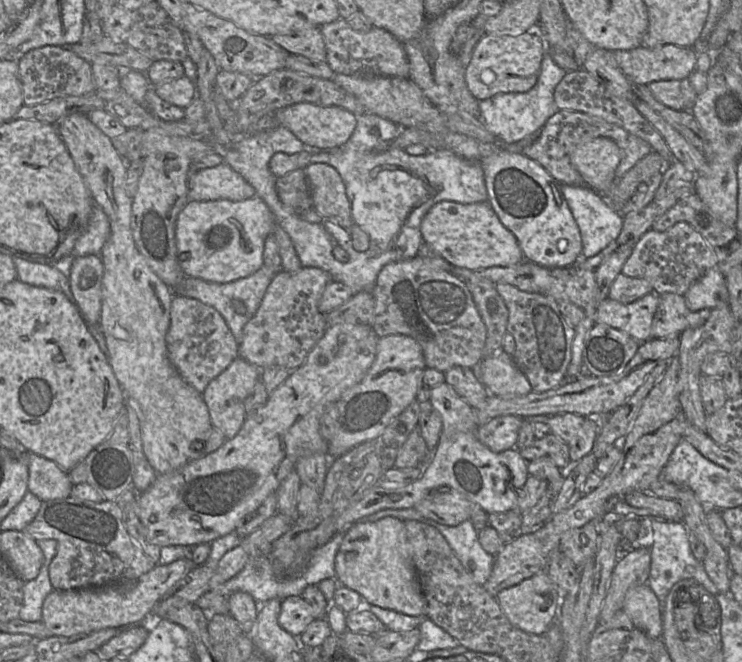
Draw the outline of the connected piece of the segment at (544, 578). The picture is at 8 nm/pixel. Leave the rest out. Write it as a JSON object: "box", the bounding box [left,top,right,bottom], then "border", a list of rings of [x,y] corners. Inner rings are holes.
{"box":[495,571,560,634],"border":[[[545,571],[500,591],[495,597],[509,622],[531,634],[544,634],[557,619],[560,606],[560,589]]]}

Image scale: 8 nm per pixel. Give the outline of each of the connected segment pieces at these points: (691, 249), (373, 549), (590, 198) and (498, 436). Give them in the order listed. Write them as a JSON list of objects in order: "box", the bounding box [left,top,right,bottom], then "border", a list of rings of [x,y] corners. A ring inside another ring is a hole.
[{"box":[621,222,717,295],"border":[[[679,222],[663,232],[648,230],[632,248],[621,274],[648,281],[653,292],[658,295],[683,295],[710,268],[716,267],[716,264],[717,257],[704,237],[688,223]]]},{"box":[335,517,427,618],"border":[[[384,517],[375,522],[358,521],[343,534],[335,557],[335,579],[338,585],[358,592],[372,605],[426,618],[427,603],[418,575],[409,561],[404,522],[394,517]]]},{"box":[560,184,624,258],"border":[[[560,184],[560,189],[580,230],[582,240],[580,258],[591,258],[597,255],[618,238],[623,228],[624,218],[606,203],[604,197],[587,185]]]},{"box":[476,415,523,452],"border":[[[507,415],[495,417],[476,430],[478,440],[493,452],[515,448],[523,418]]]}]

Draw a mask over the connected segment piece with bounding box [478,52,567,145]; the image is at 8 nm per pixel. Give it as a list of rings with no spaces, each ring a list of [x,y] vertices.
[[[545,53],[535,86],[523,93],[500,93],[491,98],[478,101],[480,117],[484,125],[496,138],[498,143],[509,145],[538,132],[547,120],[560,109],[554,100],[554,91],[567,74],[549,53]]]

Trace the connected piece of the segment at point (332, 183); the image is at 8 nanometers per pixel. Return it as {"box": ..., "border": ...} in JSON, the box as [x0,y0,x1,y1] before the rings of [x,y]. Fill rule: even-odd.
{"box":[304,163,352,227],"border":[[[324,163],[310,164],[304,168],[304,172],[310,186],[312,208],[324,220],[350,227],[352,222],[350,201],[339,172]]]}

